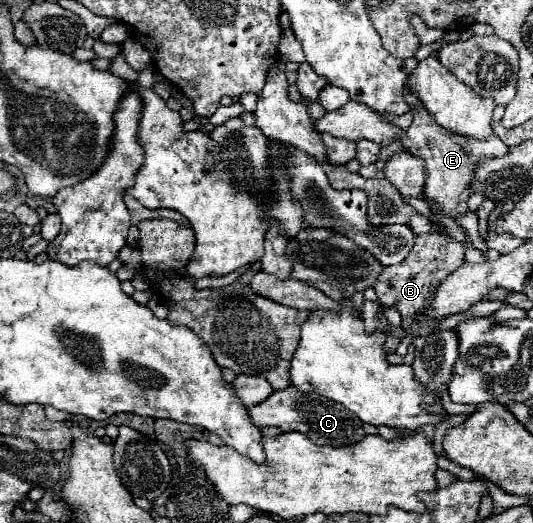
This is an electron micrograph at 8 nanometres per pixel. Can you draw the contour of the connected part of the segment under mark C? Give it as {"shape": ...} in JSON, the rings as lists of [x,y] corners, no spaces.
{"shape":[[[290,385],[284,391],[274,391],[268,399],[264,399],[258,405],[248,405],[248,415],[256,427],[264,425],[276,425],[282,431],[300,431],[308,439],[316,441],[318,445],[332,445],[332,447],[342,447],[342,445],[352,445],[364,437],[362,421],[342,407],[340,403],[334,403],[330,399],[324,399],[322,395],[316,393],[302,393],[298,387]]]}

